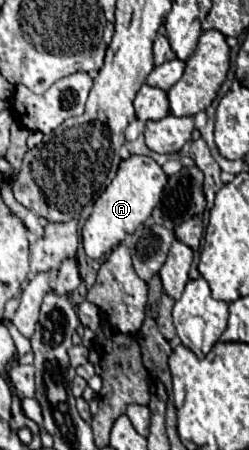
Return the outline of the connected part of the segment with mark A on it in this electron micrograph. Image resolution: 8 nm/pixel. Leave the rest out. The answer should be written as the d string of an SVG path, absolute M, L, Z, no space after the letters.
M132 155L124 159L112 183L96 199L94 211L88 217L86 225L82 227L86 255L92 259L100 259L102 255L110 253L116 245L120 245L126 235L134 233L136 227L150 217L154 207L160 205L166 181L168 181L166 173L154 159L144 155Z

